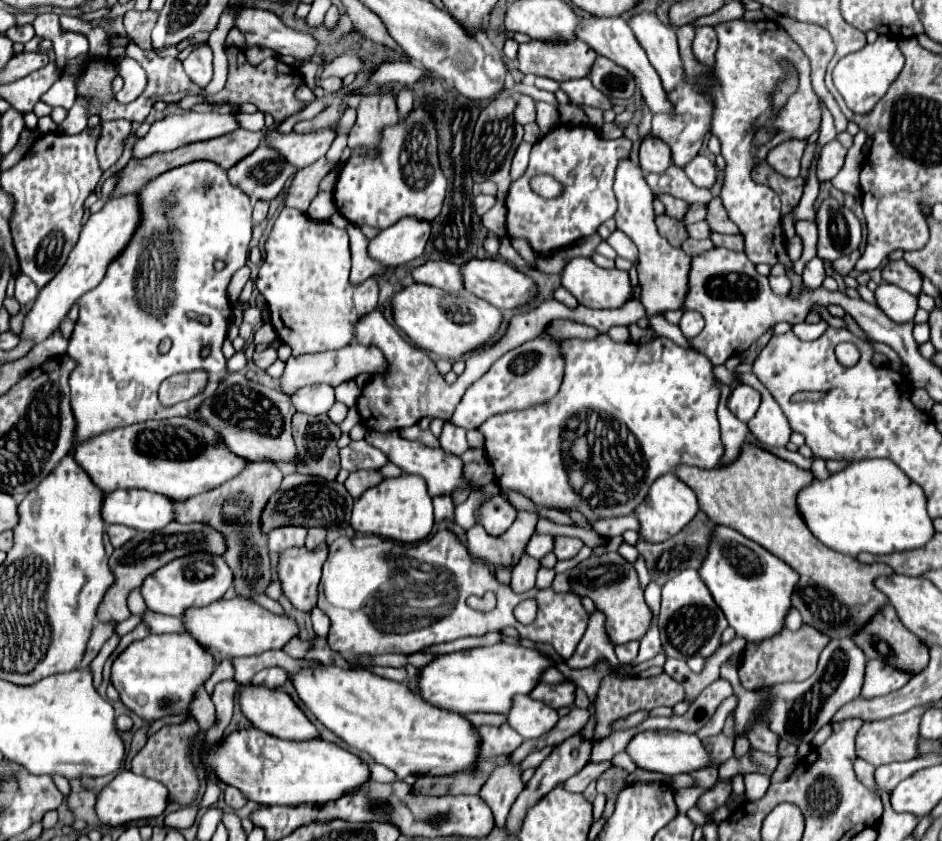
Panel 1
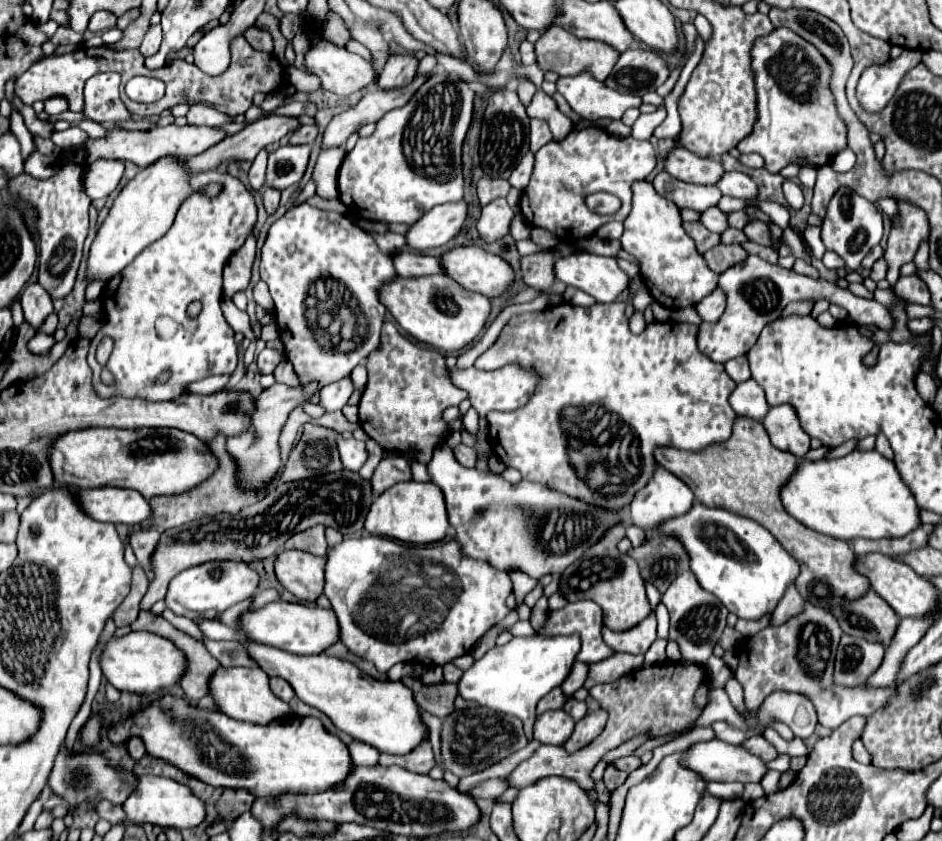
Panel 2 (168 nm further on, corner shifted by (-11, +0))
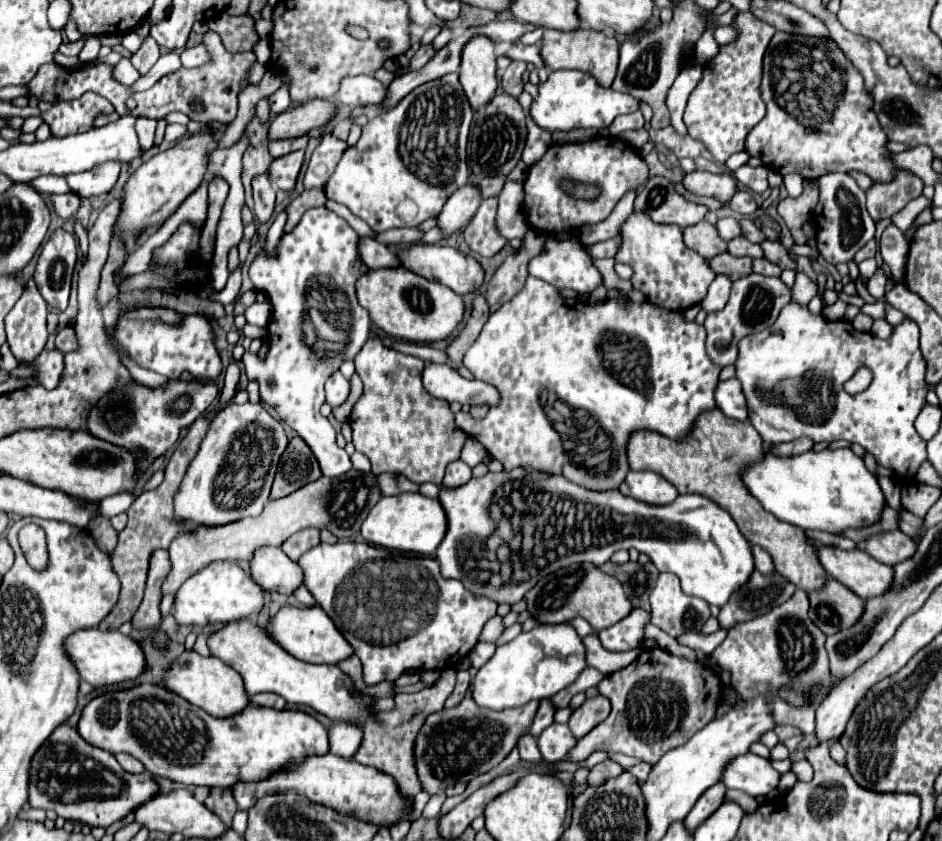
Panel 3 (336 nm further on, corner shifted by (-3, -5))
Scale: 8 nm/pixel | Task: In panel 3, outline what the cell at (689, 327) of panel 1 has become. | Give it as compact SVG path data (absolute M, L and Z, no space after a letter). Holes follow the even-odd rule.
M717 275L709 287L709 293L707 297L703 299L703 309L707 313L713 313L713 311L719 311L725 307L727 299L729 299L729 293L731 293L731 279L727 275Z

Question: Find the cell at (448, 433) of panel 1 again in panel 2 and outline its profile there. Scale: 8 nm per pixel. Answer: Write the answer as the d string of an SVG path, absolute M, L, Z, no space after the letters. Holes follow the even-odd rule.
M459 444L453 452L455 452L455 458L457 458L463 466L469 466L469 468L475 466L475 452L473 452L473 448L469 448L469 446L465 446L465 444Z

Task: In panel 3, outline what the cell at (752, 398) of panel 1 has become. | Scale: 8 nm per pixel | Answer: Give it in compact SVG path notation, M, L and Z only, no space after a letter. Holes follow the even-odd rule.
M733 377L727 381L719 381L715 387L715 403L727 417L747 421L747 403L739 379Z

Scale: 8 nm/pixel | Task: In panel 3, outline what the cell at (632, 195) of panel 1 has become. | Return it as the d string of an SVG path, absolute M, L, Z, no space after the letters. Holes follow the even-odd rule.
M631 213L621 233L623 245L615 261L631 265L631 283L647 297L647 301L671 311L685 311L705 299L707 287L715 279L715 273L707 267L707 261L699 253L685 247L679 227L653 223L645 213Z

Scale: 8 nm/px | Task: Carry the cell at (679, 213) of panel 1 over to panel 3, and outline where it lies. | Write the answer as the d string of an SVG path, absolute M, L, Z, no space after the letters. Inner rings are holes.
M719 219L719 221L717 221L717 231L719 231L719 235L721 235L725 241L731 241L731 239L743 235L743 233L741 233L741 225L739 225L737 219Z

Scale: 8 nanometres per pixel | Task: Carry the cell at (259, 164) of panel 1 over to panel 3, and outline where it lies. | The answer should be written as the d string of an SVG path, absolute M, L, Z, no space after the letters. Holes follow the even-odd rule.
M303 151L283 155L271 163L271 181L283 191L293 191L297 175L303 165Z

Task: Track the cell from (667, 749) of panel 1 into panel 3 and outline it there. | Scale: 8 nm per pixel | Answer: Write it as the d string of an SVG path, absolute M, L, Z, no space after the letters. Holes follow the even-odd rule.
M745 753L735 757L723 771L721 781L727 789L739 789L753 797L769 795L779 785L779 771L775 771L769 759L755 753Z

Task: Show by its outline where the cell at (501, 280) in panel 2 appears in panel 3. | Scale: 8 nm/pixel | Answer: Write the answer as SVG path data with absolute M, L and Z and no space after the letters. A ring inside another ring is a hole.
M415 243L403 251L397 253L399 259L403 259L403 267L415 271L417 275L429 279L429 281L437 281L443 283L445 287L453 289L459 295L465 293L473 293L481 283L483 283L483 269L481 265L469 257L463 255L461 251L453 249L453 247L445 247L445 245L427 245L427 243Z

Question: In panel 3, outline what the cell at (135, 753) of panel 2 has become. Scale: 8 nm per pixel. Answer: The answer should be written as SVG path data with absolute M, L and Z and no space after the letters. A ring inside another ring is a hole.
M119 753L119 755L115 755L115 757L117 757L117 761L121 763L121 767L123 767L125 771L129 771L129 773L143 773L143 771L145 771L143 763L139 763L135 757L131 757L131 755L127 755L127 753Z

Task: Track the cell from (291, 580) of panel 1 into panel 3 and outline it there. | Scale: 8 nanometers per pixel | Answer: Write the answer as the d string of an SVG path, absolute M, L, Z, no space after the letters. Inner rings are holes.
M259 547L251 559L251 577L265 591L291 595L303 583L301 567L279 547Z

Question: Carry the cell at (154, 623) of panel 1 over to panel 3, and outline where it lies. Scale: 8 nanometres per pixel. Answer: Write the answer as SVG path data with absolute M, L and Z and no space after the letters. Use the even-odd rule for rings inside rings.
M253 619L231 621L223 629L213 631L207 639L209 651L213 657L221 659L229 667L233 667L245 683L247 695L255 693L277 693L291 705L307 705L331 721L355 721L363 725L369 719L367 707L375 701L373 697L361 697L361 701L353 695L353 683L347 675L341 673L337 665L311 665L295 659L271 635L265 627L253 623Z

